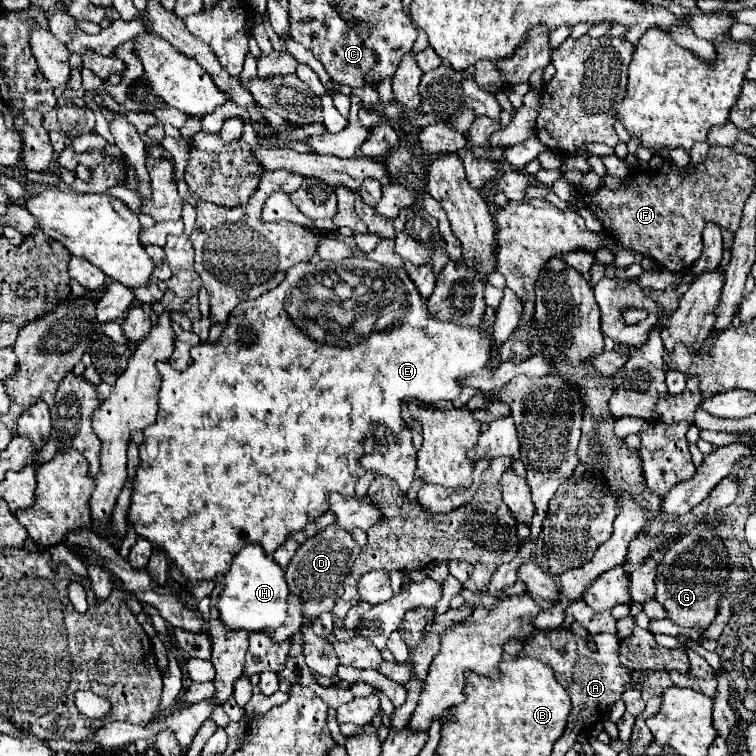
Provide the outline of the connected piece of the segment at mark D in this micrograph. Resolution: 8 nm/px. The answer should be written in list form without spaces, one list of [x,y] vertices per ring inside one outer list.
[[[330,526],[300,544],[294,558],[290,560],[290,566],[286,568],[286,580],[290,586],[290,594],[300,596],[306,602],[302,610],[304,618],[318,618],[320,612],[332,610],[334,602],[344,594],[344,578],[350,574],[350,568],[358,554],[360,546],[354,542],[350,532],[338,526]]]

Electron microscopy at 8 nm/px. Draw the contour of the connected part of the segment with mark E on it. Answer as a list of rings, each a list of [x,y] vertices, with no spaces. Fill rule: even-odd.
[[[350,256],[350,258],[342,260],[342,262],[330,262],[330,260],[328,260],[328,262],[320,264],[320,266],[318,266],[318,264],[310,264],[310,262],[300,262],[300,264],[292,266],[290,272],[286,272],[282,284],[278,284],[274,290],[262,294],[262,296],[256,298],[256,300],[246,300],[246,302],[238,304],[236,310],[230,314],[228,326],[222,330],[222,336],[220,336],[216,342],[212,342],[212,344],[204,342],[202,346],[198,344],[198,346],[192,348],[192,364],[190,364],[184,372],[174,370],[168,362],[158,364],[158,372],[160,372],[160,376],[162,376],[162,388],[160,388],[160,394],[158,394],[158,398],[160,398],[160,410],[158,410],[156,422],[144,430],[144,444],[140,446],[140,460],[142,460],[142,462],[140,462],[140,466],[138,466],[138,470],[136,470],[136,478],[134,478],[134,484],[132,484],[132,490],[134,490],[134,492],[132,492],[132,500],[130,500],[128,518],[130,518],[130,522],[134,524],[136,532],[138,532],[142,538],[150,540],[154,546],[158,546],[162,552],[166,552],[168,558],[170,558],[170,560],[182,570],[182,574],[184,574],[186,578],[190,578],[190,580],[212,580],[216,574],[226,572],[226,568],[230,568],[230,560],[232,560],[246,544],[252,544],[252,542],[262,544],[264,552],[266,552],[266,554],[272,554],[278,546],[284,544],[284,540],[286,540],[292,532],[302,530],[302,528],[306,526],[308,520],[316,520],[318,516],[322,516],[322,514],[328,510],[328,496],[330,496],[332,492],[340,492],[342,496],[354,496],[354,486],[356,486],[358,478],[362,476],[362,474],[358,474],[358,464],[356,464],[356,462],[358,462],[358,456],[364,454],[364,440],[366,440],[368,436],[372,436],[372,432],[374,432],[374,428],[376,428],[378,424],[386,424],[390,430],[402,430],[402,428],[406,428],[406,424],[400,422],[400,402],[402,402],[404,398],[422,398],[422,400],[434,400],[434,402],[458,398],[460,392],[462,392],[462,378],[466,378],[466,376],[470,376],[470,374],[474,374],[474,372],[482,372],[482,370],[486,370],[486,368],[490,366],[490,362],[492,362],[492,358],[490,358],[492,346],[494,346],[494,332],[492,332],[492,328],[486,328],[486,330],[484,330],[482,326],[458,326],[458,324],[450,324],[450,322],[440,322],[440,320],[436,320],[436,316],[430,316],[426,298],[422,298],[422,294],[418,292],[416,284],[410,280],[410,276],[406,274],[404,268],[384,266],[384,264],[378,264],[378,262],[374,262],[374,260],[360,258],[360,256]],[[318,268],[320,268],[320,274],[322,274],[322,270],[326,270],[328,282],[326,282],[324,286],[322,286],[322,282],[320,282],[320,284],[318,284],[318,282],[312,282],[312,274],[316,276]],[[338,282],[350,284],[350,286],[354,288],[354,296],[352,296],[352,298],[340,298],[340,296],[334,292],[334,286],[336,286]],[[312,284],[316,286],[316,288],[314,288],[316,306],[320,306],[320,316],[318,316],[314,322],[312,322]],[[364,314],[370,314],[370,318],[376,316],[374,326],[362,326],[362,324],[360,324],[360,318],[362,318]]]

